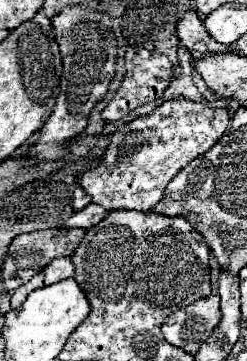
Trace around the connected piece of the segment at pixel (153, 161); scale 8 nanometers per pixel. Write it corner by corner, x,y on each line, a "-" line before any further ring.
183,98
181,100
169,100
161,106
157,106
157,110
153,110
153,114
149,114
145,118
137,118
129,126
115,132
111,136
111,144
109,144
99,168
81,174
77,182
93,198
95,204
105,206
107,210
147,212
149,208
153,208
161,200
163,190
169,184
169,180
175,174
179,174
179,170
183,170
191,160
205,154
223,136
227,126
229,126
229,110
227,108
211,110
207,104
197,104
197,102
189,102

